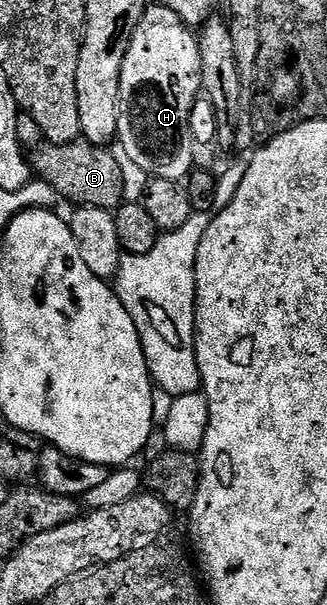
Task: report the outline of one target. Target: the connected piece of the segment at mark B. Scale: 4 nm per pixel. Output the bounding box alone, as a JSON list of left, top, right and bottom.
[17,113,125,211]

